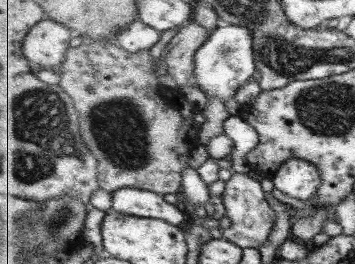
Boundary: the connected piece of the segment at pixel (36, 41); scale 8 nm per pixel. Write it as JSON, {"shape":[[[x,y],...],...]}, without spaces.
{"shape":[[[49,16],[38,22],[28,32],[23,46],[25,56],[30,60],[34,70],[41,73],[61,64],[66,59],[73,35],[70,27]]]}

